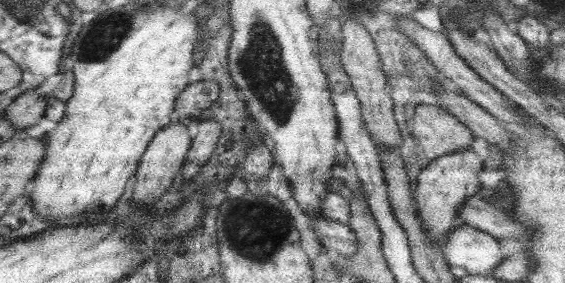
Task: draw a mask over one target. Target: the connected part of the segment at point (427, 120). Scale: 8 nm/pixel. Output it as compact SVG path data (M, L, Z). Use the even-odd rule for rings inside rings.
M420 104L411 121L412 137L426 161L471 148L473 133L440 107Z

